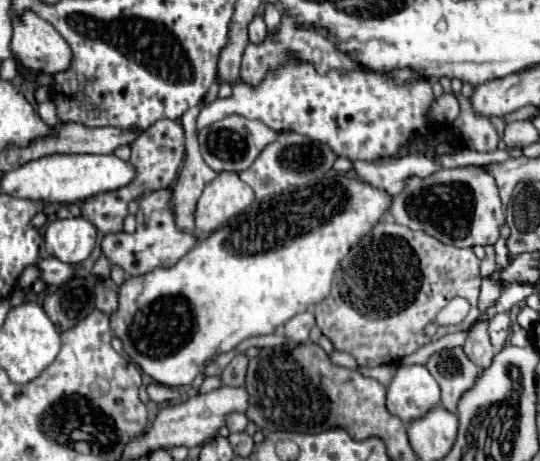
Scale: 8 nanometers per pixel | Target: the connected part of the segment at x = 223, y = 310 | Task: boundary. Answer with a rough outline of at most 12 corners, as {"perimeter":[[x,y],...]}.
{"perimeter":[[351,175],[277,195],[109,315],[191,385],[329,295],[391,197]]}

